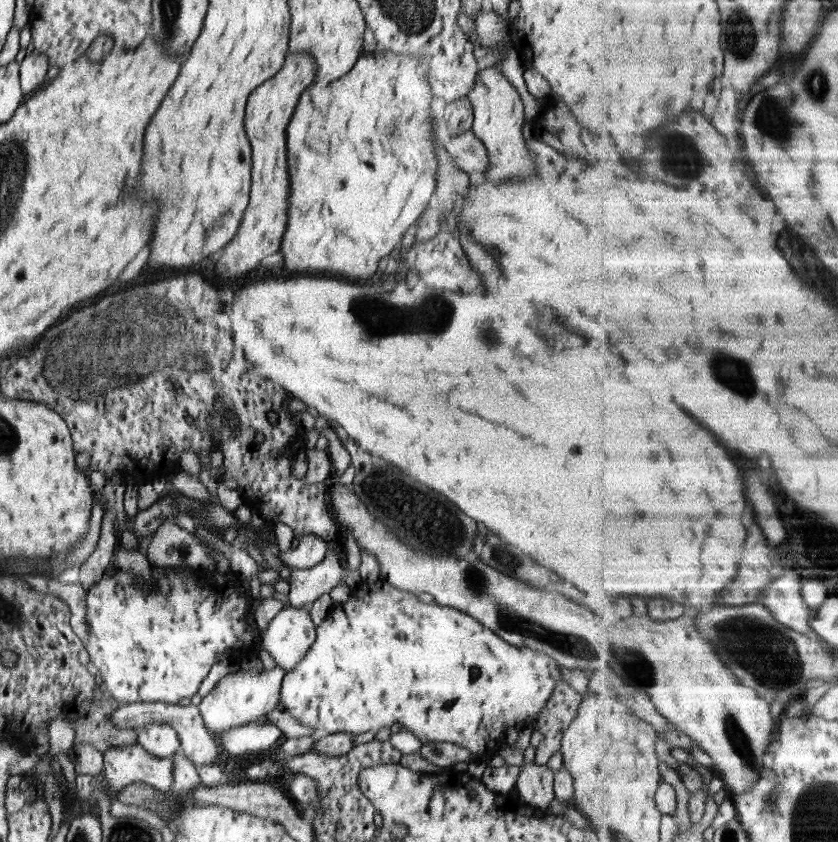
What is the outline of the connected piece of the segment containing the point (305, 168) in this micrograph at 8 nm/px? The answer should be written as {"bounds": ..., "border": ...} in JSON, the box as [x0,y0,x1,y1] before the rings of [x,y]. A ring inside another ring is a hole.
{"bounds":[279,49,439,282],"border":[[[377,49],[374,53],[360,54],[350,72],[340,76],[339,79],[329,80],[326,84],[312,83],[300,95],[286,129],[290,195],[288,195],[288,224],[279,252],[288,270],[308,270],[308,272],[318,270],[323,277],[338,277],[346,282],[368,278],[376,272],[378,262],[386,256],[388,258],[396,244],[401,243],[406,230],[429,206],[432,193],[436,189],[436,171],[439,164],[433,141],[433,118],[435,118],[431,105],[433,92],[425,78],[427,78],[427,66],[421,63],[418,57]]]}

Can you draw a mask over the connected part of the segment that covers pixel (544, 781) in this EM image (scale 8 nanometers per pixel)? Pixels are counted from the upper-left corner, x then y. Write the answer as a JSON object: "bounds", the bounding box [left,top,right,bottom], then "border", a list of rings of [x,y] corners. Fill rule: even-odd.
{"bounds":[514,761,555,809],"border":[[[533,761],[524,762],[519,767],[521,771],[514,788],[518,798],[529,806],[547,809],[555,798],[555,771],[544,764],[538,766]]]}

